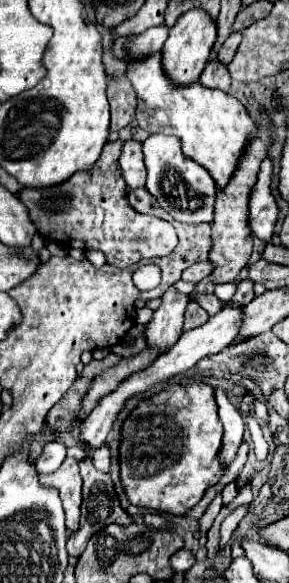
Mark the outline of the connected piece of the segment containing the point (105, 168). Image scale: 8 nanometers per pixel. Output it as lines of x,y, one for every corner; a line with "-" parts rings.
122,140
106,142
102,156
92,166
92,170
80,170
66,182
48,188
24,186
16,196
28,208
30,220
42,238
68,248
100,250
104,252
108,264
116,268
128,268
142,258
168,256
176,248
178,236
170,222
144,216
130,206
126,198
128,186
118,166
120,150

